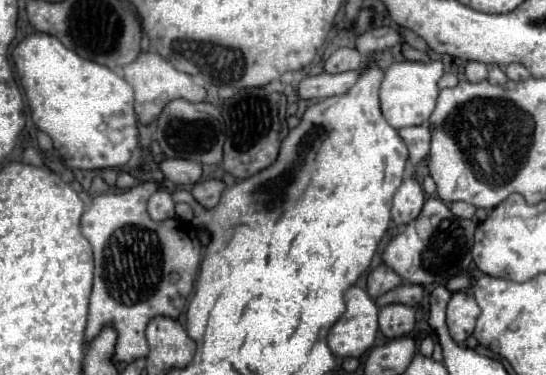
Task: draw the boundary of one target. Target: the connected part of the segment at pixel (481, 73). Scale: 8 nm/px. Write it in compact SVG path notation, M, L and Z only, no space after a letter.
M469 61L465 65L465 75L469 81L477 83L477 81L483 81L487 77L487 65L485 63L479 63L479 61Z

